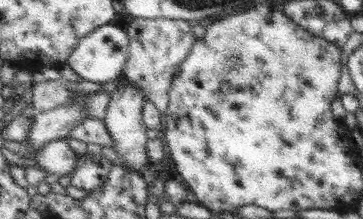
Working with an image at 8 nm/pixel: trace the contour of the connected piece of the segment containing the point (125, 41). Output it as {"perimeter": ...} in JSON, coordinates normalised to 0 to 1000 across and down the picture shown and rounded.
{"perimeter":[[[292,110],[256,137],[218,192],[187,274],[190,306],[229,365],[303,374],[339,347],[358,242],[361,174],[350,137],[314,110]]]}

